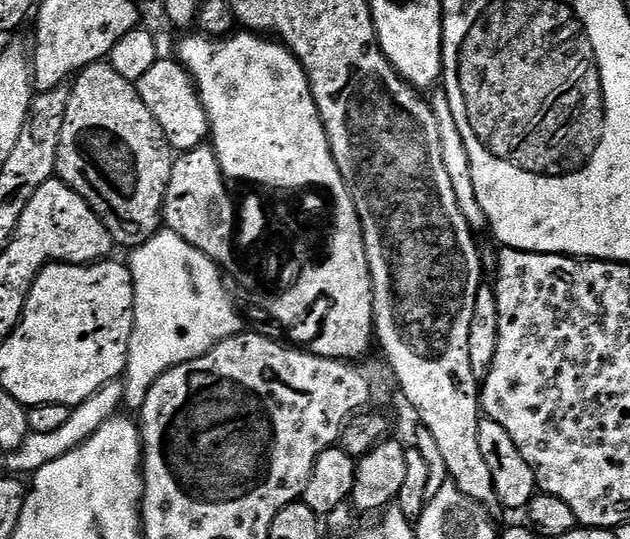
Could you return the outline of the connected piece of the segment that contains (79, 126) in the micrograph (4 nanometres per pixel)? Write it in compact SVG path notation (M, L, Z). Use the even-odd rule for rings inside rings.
M111 62L91 63L75 76L68 93L62 137L58 141L56 175L85 199L94 213L98 213L112 235L113 244L120 246L121 243L127 249L135 249L161 230L166 185L170 181L173 158L174 152L164 139L162 125L158 125L150 109L142 105L136 85L126 81L126 77L122 77Z

